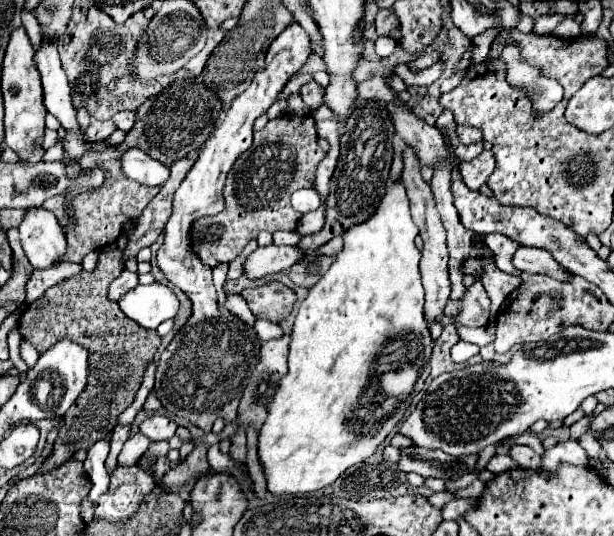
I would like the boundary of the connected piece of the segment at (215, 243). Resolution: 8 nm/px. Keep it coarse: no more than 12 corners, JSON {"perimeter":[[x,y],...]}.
{"perimeter":[[311,115],[255,131],[227,175],[227,215],[193,223],[205,265],[259,231],[295,231],[291,193],[325,151]]}

